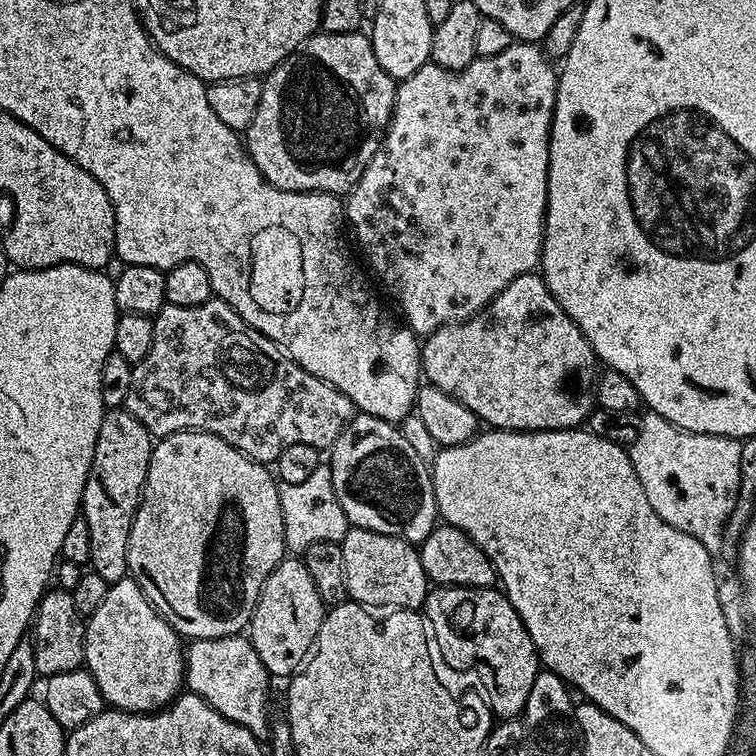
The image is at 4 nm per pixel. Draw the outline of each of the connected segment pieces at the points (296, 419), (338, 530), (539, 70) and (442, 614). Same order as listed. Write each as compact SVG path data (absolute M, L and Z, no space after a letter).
M213 298L202 302L202 306L165 303L152 325L154 342L150 342L146 358L132 369L130 394L126 394L124 408L134 414L153 437L163 438L175 432L212 432L251 460L268 466L286 446L305 444L321 450L331 449L340 431L352 420L354 409L342 390L302 370L302 366L295 364L270 338L248 327L224 300Z
M322 466L310 474L303 482L285 484L280 488L280 505L282 506L282 526L284 527L284 546L289 553L302 554L314 542L339 542L349 530L349 522L342 506L338 502L338 494L334 494L331 467Z
M513 42L506 46L506 50L502 50L502 54L477 56L470 62L470 66L457 72L429 62L397 83L392 121L384 133L384 141L374 158L370 158L366 170L362 170L362 178L358 178L351 192L347 193L346 224L349 229L352 227L352 232L372 267L371 275L376 275L384 283L385 290L396 299L403 323L417 337L427 337L428 333L437 332L444 324L470 319L486 308L499 292L506 290L514 278L535 273L539 269L544 245L544 215L548 205L550 130L556 105L557 79L557 69L539 43Z
M436 586L429 591L422 611L430 626L434 626L440 660L456 672L472 672L471 679L482 689L493 717L501 721L519 717L542 665L530 634L526 634L526 626L522 626L522 618L518 618L503 591L495 587Z

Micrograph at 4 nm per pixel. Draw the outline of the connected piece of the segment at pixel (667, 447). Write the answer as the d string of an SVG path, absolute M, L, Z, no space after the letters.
M645 411L640 416L638 438L634 438L628 448L628 457L634 466L634 474L638 474L638 482L642 482L642 490L646 490L650 506L654 506L654 514L658 514L662 522L670 522L674 530L682 530L686 536L698 538L708 552L716 554L720 547L725 547L724 530L740 498L741 446L741 441L729 436L687 432L658 413Z

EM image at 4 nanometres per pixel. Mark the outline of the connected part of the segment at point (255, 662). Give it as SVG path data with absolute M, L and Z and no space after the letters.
M247 635L223 636L213 640L193 640L186 648L186 688L201 696L222 718L246 726L250 734L264 738L270 732L268 716L268 680L270 673L262 666L258 650Z

